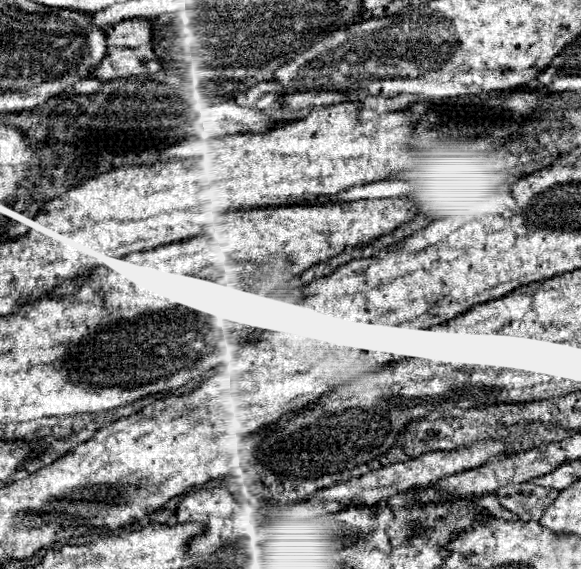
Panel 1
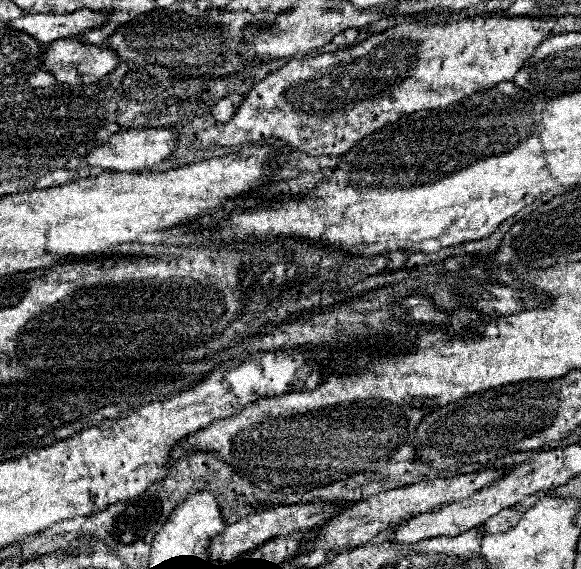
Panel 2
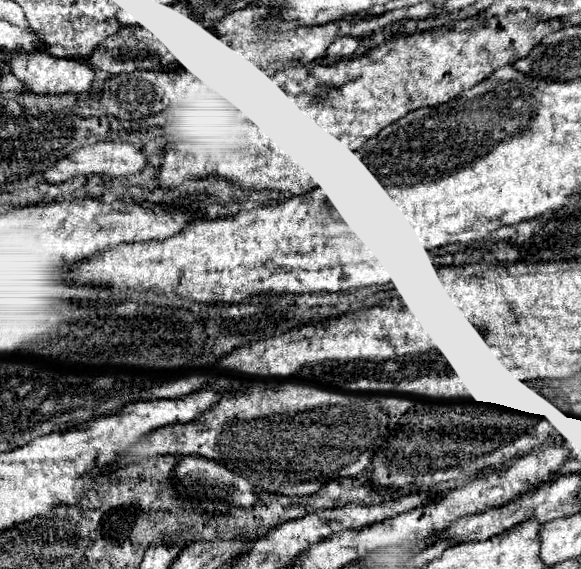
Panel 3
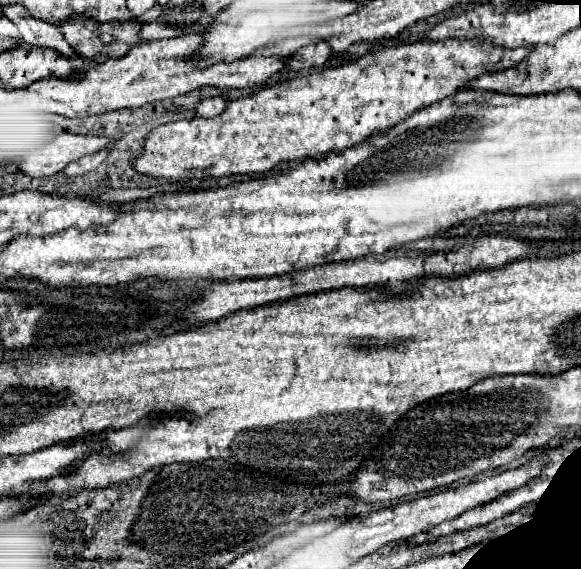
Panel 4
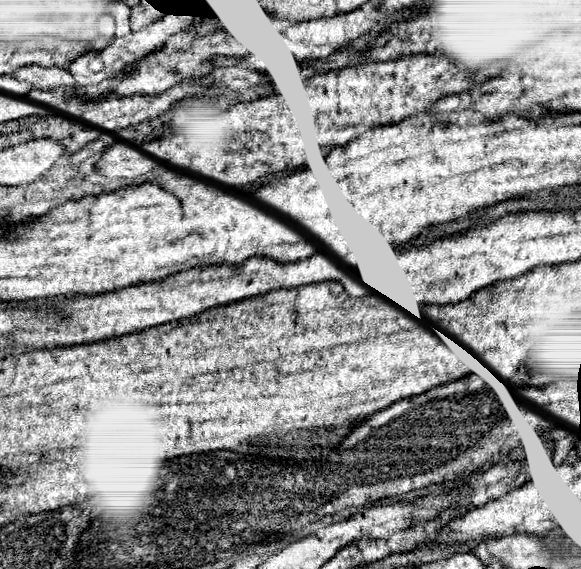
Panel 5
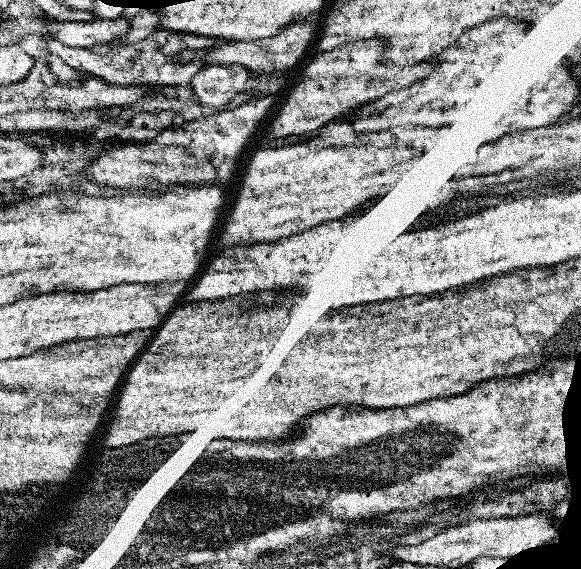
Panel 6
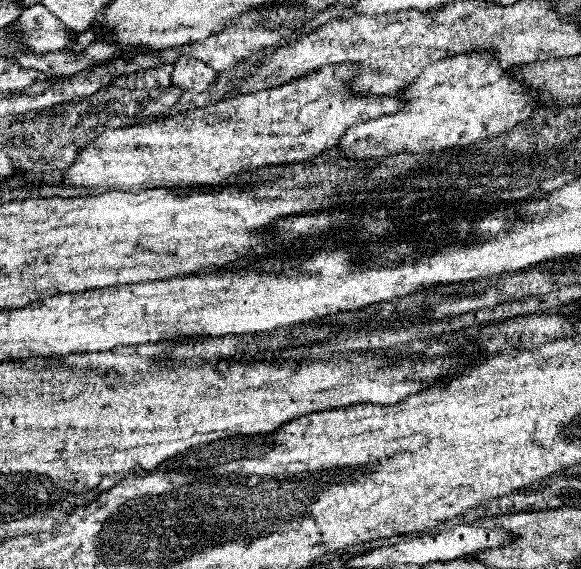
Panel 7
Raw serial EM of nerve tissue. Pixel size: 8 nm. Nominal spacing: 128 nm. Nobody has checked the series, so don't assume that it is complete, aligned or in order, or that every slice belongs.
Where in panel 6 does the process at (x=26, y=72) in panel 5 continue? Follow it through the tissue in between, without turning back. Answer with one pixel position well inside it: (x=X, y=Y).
(x=153, y=63)

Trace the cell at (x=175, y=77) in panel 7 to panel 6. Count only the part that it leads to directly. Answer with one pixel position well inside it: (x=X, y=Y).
(x=217, y=84)

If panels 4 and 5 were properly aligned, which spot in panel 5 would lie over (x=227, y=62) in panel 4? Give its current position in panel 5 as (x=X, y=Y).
(x=207, y=79)

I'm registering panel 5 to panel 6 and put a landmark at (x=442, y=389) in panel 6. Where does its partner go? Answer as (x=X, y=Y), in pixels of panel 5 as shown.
(x=442, y=375)

